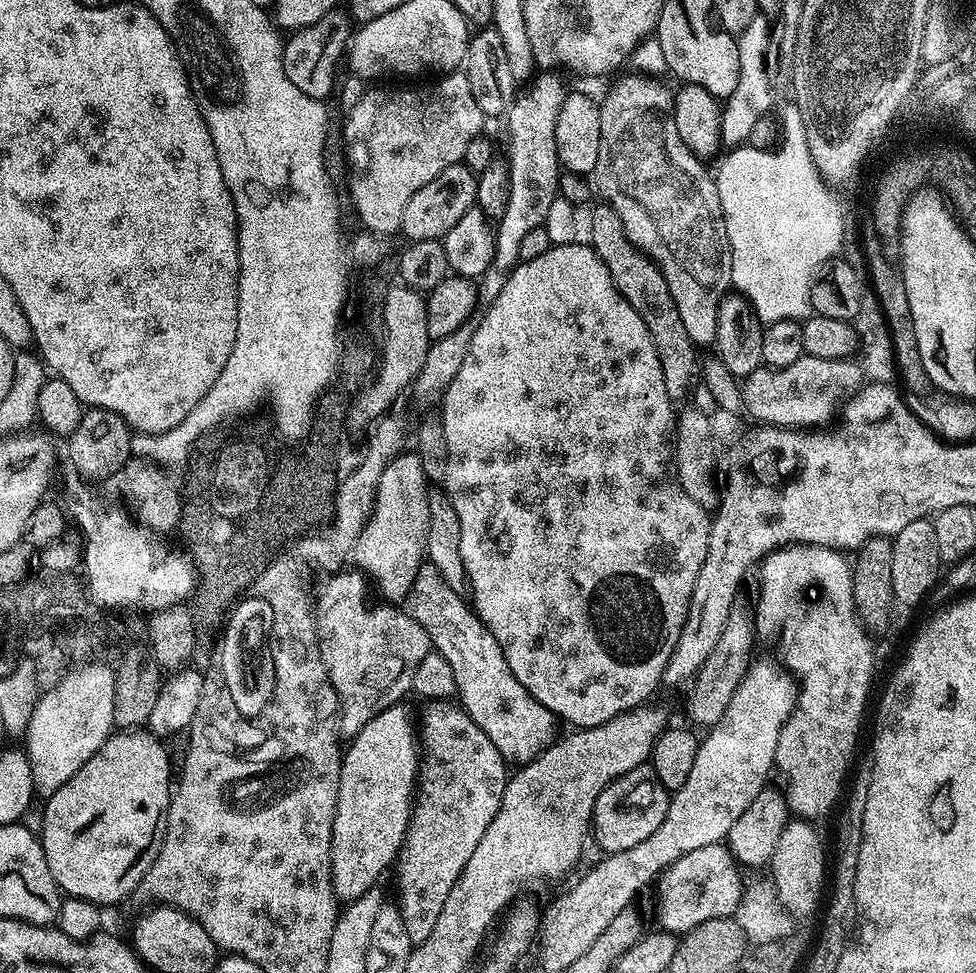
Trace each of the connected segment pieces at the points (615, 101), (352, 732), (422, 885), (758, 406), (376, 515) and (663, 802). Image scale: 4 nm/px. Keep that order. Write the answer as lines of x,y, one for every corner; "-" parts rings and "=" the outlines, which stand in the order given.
635,74
636,76
624,76
608,93
605,94
604,100
599,101
600,105
600,129
602,130
602,138
598,138
598,162
594,166
594,170
590,173
591,183
594,185
594,192
603,203
609,204
618,214
618,218
622,218
622,226
626,230
626,238
630,238
630,242
639,252
649,256
656,267
660,269
662,278
666,278
666,282
670,286
670,294
674,298
674,302
678,306
678,314
682,318
682,323
686,326
686,334
690,334
690,338
697,346
715,345
716,327
718,326
718,310
720,302
724,299
729,291
732,283
732,251
730,250
730,242
726,234
726,222
724,221
724,211
722,210
722,202
718,198
718,190
716,189
716,181
713,173
707,172
705,161
699,158
688,149
686,142
682,142
682,138
678,138
678,126
674,126
674,110
672,109
673,93
668,92
668,88
664,84
659,84
659,79
653,78
648,74
=
344,576
334,580
326,594
322,596
322,608
320,608
320,642
323,645
323,653
320,661
323,662
338,697
338,732
341,737
351,738
356,736
382,710
393,708
401,703
407,692
413,691
415,672
419,663
426,658
432,648
430,638
422,626
407,611
399,612
399,607
385,604
378,609
376,614
368,614
366,608
362,608
362,586
360,576
=
433,699
425,703
424,713
418,716
418,744
428,757
418,764
418,779
414,787
414,803
410,808
408,828
404,831
399,853
394,861
396,872
396,897
402,922
406,924
406,934
410,934
413,945
420,944
434,930
434,922
438,922
438,914
442,914
442,902
446,894
454,886
454,882
462,874
466,862
470,862
470,854
474,854
474,846
482,842
482,834
486,834
486,826
498,814
498,806
502,802
504,788
508,784
510,772
502,754
482,734
482,730
468,717
459,703
447,699
=
805,354
785,368
761,366
743,377
743,407
756,419
753,421
760,424
803,429
822,426
832,415
832,419
837,415
838,405
847,401
864,383
864,369
855,359
827,360
=
401,451
392,457
386,470
382,470
372,513
355,544
362,549
360,559
364,560
364,569
372,572
385,601
407,601
414,578
425,563
426,538
430,530
429,491
430,481
415,451
=
640,764
634,770
612,780
602,790
602,794
598,794
596,807
592,810
594,840
597,840
608,854
630,850
630,846
646,842
646,838
650,838
650,834
654,834
654,830
662,826
669,799
669,792
664,789
662,782
658,782
652,767

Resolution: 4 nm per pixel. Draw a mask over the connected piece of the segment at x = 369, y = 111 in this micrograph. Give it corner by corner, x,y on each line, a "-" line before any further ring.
464,70
449,72
437,84
432,84
429,88
380,88
384,86
376,86
373,90
365,91
364,96
353,109
346,112
348,121
342,124
342,140
346,145
346,164
350,169
350,186
354,188
354,192
350,194
350,202
356,205
356,212
360,215
360,220
372,232
396,232
402,222
402,214
406,202
410,202
410,198
414,198
414,194
418,194
418,190
422,190
422,186
426,186
426,182
434,182
434,178
438,178
438,174
442,174
442,170
446,170
446,166
454,166
463,161
466,154
466,146
470,140
481,135
485,131
484,123
486,117
484,112
478,106
478,102
474,102
474,94
470,90
470,82
468,81
468,73

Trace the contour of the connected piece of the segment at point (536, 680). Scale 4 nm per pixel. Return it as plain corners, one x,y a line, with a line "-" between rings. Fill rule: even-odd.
573,242
570,244
553,244
546,250
546,254
538,254
538,258
530,258
523,262
517,263
516,267
508,273
508,280
502,286
498,298
494,298
487,305
488,313
481,320
478,320
474,330
474,338
470,342
470,350
466,350
466,358
462,358
462,367
458,374
450,382
450,386
444,389
442,399
444,399
444,412
442,419
444,421
444,433
446,434
446,470
442,481
443,491
448,493
450,502
454,502
454,510
458,510
458,526
462,526
462,562
468,575
468,586
470,589
470,603
480,621
487,626
490,634
498,638
498,646
502,646
502,654
518,682
526,686
526,690
542,706
546,706
552,711
553,716
564,720
573,729
593,728
602,726
602,722
610,722
623,712
629,712
632,708
639,708
645,703
644,699
655,690
661,687
664,671
670,662
670,654
674,654
674,646
682,634
682,626
688,617
688,607
690,598
694,594
694,582
702,570
702,562
706,562
706,550
710,542
710,530
712,521
710,512
686,494
680,485
677,473
674,471
673,445
674,429
677,424
677,417
672,414
674,402
666,394
666,378
662,374
662,362
658,362
658,350
654,350
654,342
650,342
650,330
646,330
646,322
638,318
638,310
622,298
622,294
614,286
610,278
610,270
598,258
598,254
592,249
591,243

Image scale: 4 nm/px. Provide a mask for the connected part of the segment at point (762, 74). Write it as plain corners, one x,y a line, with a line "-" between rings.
758,14
746,30
737,37
739,76
735,92
725,99
722,110
721,143
728,148
739,147
755,128
760,118
772,104
772,90
766,56
770,48
769,17

